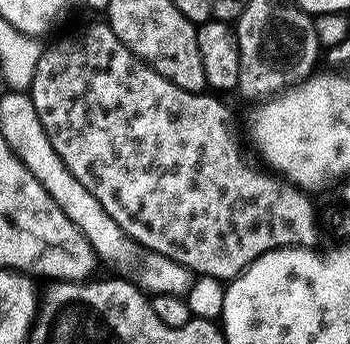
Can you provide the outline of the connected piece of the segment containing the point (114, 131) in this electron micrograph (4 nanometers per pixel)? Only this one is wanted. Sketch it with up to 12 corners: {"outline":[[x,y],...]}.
{"outline":[[99,21],[29,88],[134,244],[230,281],[314,248],[302,190],[250,171],[222,98]]}

